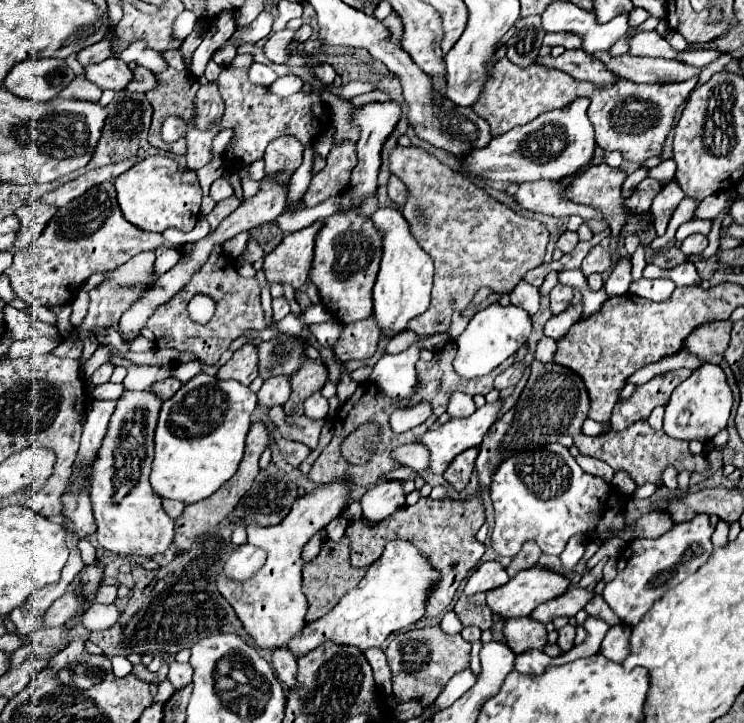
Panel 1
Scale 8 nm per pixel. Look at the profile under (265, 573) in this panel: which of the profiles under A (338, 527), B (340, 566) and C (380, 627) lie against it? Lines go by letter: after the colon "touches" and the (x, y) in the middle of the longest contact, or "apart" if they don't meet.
A: touches (332, 520)
B: touches (303, 594)
C: touches (296, 634)

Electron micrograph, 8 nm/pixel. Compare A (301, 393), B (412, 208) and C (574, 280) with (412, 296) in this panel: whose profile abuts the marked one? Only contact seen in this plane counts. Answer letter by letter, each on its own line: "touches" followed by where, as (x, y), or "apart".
A: apart
B: touches (428, 256)
C: apart

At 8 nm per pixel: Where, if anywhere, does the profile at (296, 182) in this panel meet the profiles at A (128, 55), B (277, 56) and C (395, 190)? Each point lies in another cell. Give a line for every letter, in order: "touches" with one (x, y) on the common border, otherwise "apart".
A: apart
B: apart
C: apart

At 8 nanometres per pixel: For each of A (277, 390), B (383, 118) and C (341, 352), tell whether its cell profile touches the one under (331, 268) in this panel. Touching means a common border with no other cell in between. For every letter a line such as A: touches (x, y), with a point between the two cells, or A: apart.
A: apart
B: touches (360, 213)
C: touches (357, 320)

